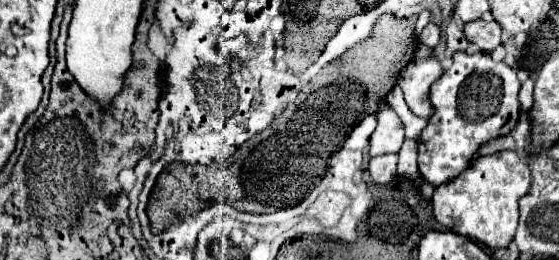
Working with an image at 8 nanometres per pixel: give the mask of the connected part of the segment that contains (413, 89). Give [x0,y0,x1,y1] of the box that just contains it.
[399,57,443,119]

